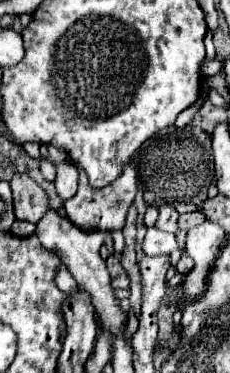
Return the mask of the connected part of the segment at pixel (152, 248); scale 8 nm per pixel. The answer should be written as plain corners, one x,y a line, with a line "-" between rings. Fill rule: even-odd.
150,227
146,237
144,237
144,243
142,243
142,251
144,255
148,257
154,257
154,255
168,255
170,257
170,265
174,267
178,263
178,259
182,257
182,251
178,247
178,241
176,241
176,235
174,233
166,233
166,231
160,231
156,227

